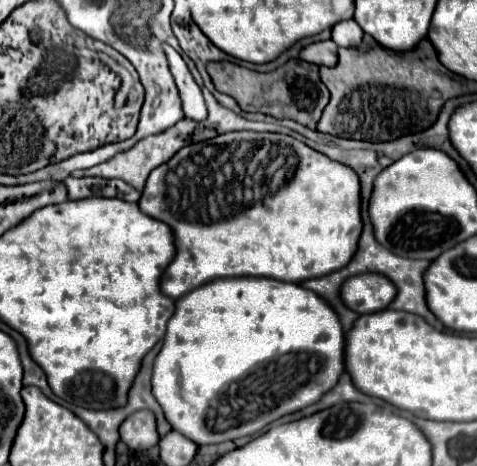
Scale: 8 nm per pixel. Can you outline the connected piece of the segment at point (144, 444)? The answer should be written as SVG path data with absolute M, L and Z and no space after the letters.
M139 410L131 414L127 420L123 420L119 434L121 442L125 442L131 450L147 450L159 442L155 416L149 410Z

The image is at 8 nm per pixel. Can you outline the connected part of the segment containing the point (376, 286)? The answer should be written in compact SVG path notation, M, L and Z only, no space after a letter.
M359 274L343 282L339 296L347 308L357 314L385 310L395 298L395 286L381 274Z

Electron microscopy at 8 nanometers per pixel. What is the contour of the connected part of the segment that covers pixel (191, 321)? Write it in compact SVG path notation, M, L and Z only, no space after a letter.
M251 276L231 278L231 280L213 280L195 288L195 292L189 292L187 296L181 296L179 300L175 300L175 312L167 324L163 346L153 362L153 374L151 374L153 396L163 408L163 414L167 422L171 424L171 428L181 432L189 440L195 440L195 444L199 446L219 444L219 442L235 440L241 436L251 436L259 432L263 426L275 422L277 418L317 402L329 388L335 386L337 378L343 374L343 342L345 342L345 336L343 336L343 328L339 324L337 314L325 304L323 298L319 298L315 292L307 288L301 288L299 284L279 282L273 278L251 278Z

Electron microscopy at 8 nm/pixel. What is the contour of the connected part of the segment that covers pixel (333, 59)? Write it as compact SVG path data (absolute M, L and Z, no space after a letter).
M323 40L323 42L315 42L305 46L299 52L301 60L307 60L311 64L317 66L335 66L337 64L337 44L333 40Z

